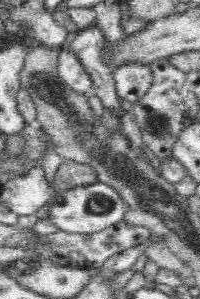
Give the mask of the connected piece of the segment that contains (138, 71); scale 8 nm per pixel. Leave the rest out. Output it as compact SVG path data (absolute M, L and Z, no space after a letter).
M142 63L120 65L114 69L113 77L118 98L132 104L144 97L153 83L151 65Z

